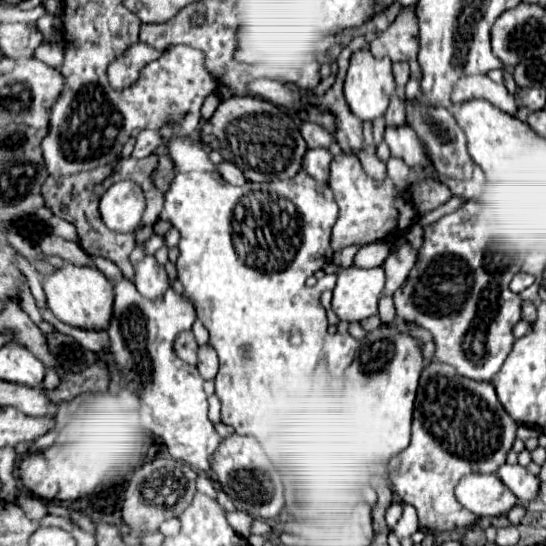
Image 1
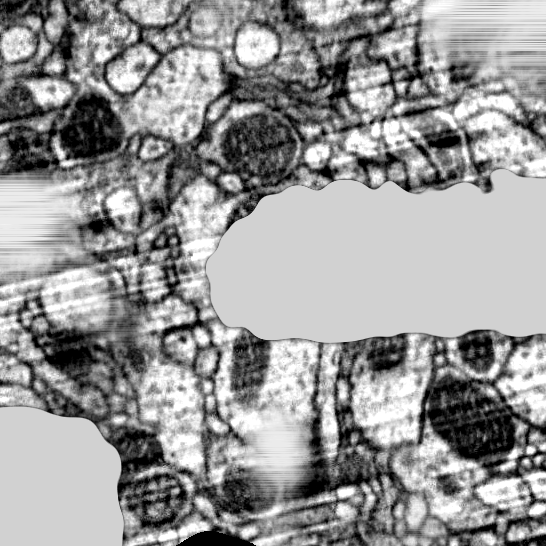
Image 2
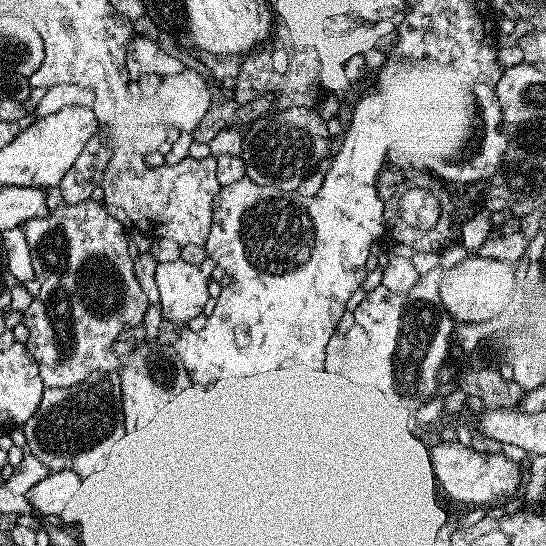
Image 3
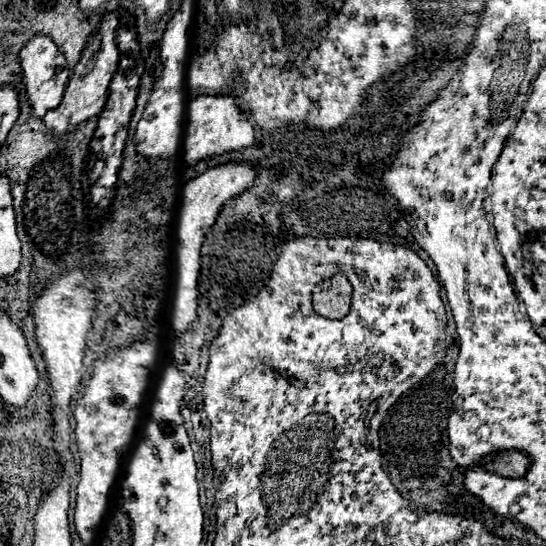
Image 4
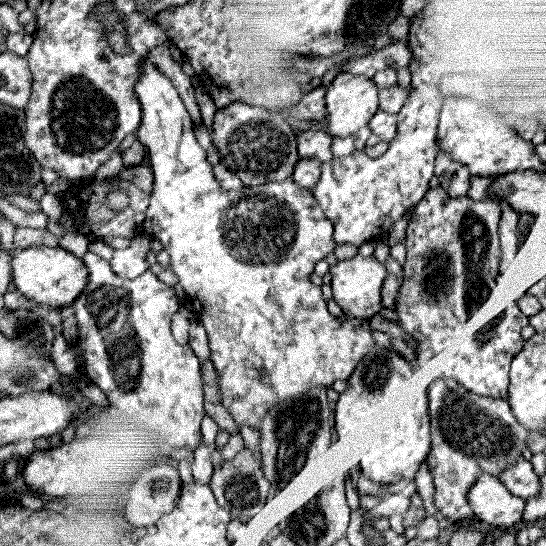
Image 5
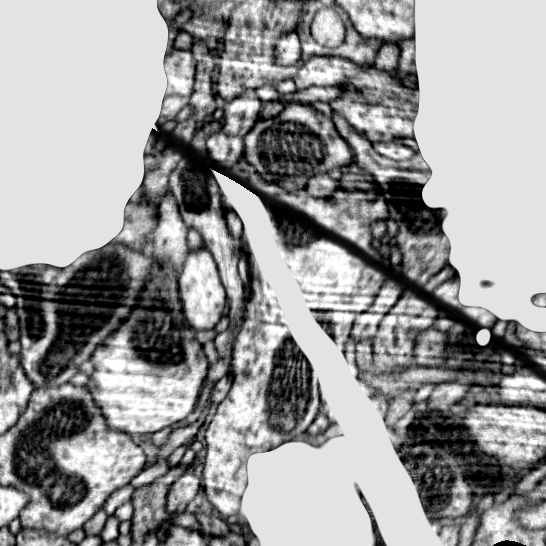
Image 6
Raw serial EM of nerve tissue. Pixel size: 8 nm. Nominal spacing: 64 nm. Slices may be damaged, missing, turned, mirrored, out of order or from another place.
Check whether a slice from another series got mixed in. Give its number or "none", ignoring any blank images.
4

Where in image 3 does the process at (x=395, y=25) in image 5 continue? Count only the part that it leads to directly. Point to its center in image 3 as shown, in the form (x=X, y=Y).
(x=144, y=25)

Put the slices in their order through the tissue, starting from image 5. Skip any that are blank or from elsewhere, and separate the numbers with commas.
5, 3, 1, 2, 6

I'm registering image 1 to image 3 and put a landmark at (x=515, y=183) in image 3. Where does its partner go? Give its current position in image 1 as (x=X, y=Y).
(x=24, y=189)

